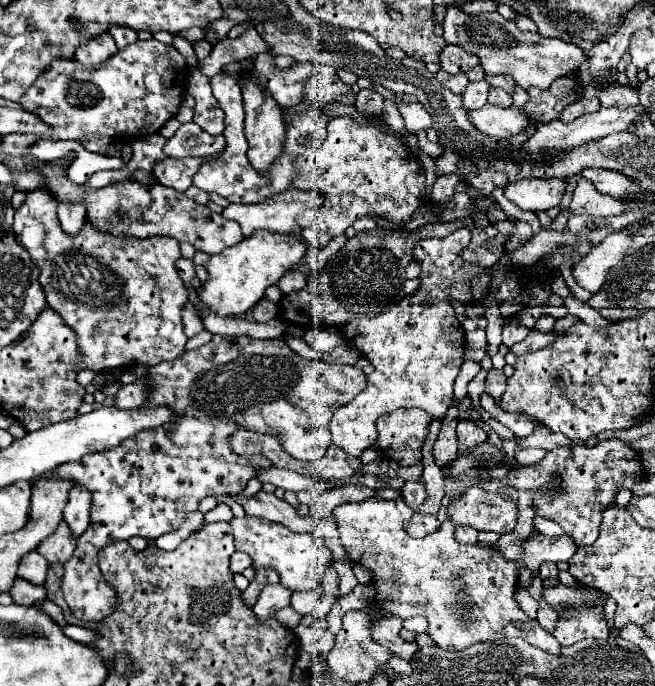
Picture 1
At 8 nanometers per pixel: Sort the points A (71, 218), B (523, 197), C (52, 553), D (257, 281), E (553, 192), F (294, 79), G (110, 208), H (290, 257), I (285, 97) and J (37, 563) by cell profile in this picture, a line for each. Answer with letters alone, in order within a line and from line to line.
A
B E
C
D H
F I
G
J

